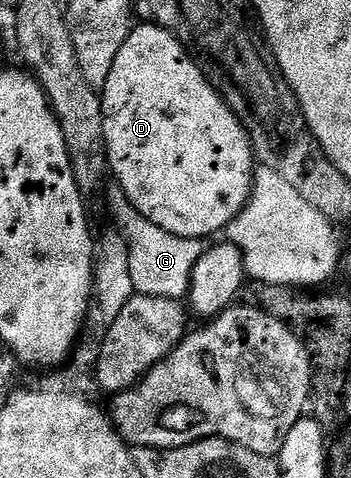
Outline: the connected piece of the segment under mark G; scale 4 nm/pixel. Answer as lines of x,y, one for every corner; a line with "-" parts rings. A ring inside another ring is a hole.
112,182
107,185
106,197
112,207
112,216
120,227
119,235
128,246
130,258
130,278
134,278
134,286
141,296
154,298
170,298
183,301
188,295
190,278
194,274
194,266
198,266
198,258
202,258
206,247
204,240
194,238
178,238
150,222
136,207
128,201
120,185

